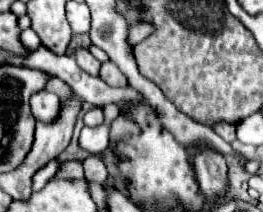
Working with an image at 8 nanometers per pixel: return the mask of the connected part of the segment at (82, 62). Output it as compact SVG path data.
M78 48L76 52L74 52L74 58L76 58L76 62L78 62L78 66L82 68L82 70L86 70L88 74L92 74L92 76L98 76L100 74L100 62L88 52L88 48Z

